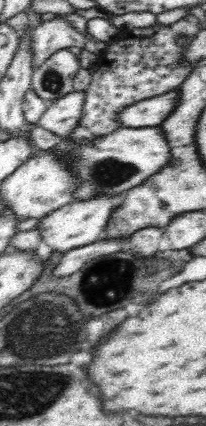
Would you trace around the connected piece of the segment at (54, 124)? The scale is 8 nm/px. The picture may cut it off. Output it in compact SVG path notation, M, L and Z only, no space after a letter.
M74 89L63 97L51 101L40 117L40 125L63 136L77 127L83 113L85 89Z

